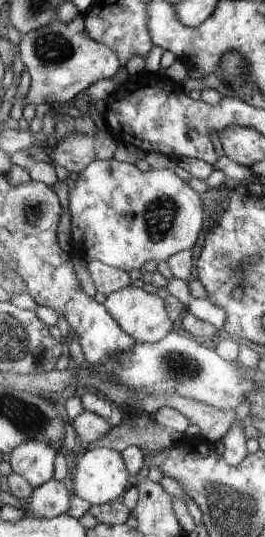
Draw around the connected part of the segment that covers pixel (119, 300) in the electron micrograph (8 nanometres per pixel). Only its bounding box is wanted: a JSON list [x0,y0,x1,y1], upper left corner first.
[103,286,174,343]

